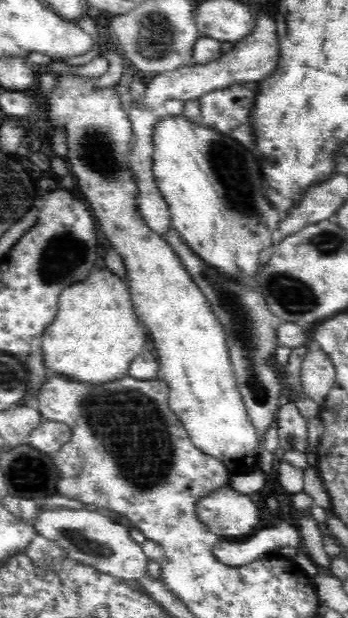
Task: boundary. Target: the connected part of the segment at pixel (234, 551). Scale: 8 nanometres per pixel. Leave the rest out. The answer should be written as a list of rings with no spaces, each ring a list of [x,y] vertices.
[[[281,521],[274,526],[259,530],[247,539],[237,541],[219,539],[213,546],[212,554],[219,564],[236,568],[265,556],[266,553],[273,553],[275,549],[301,546],[303,540],[296,525]]]

